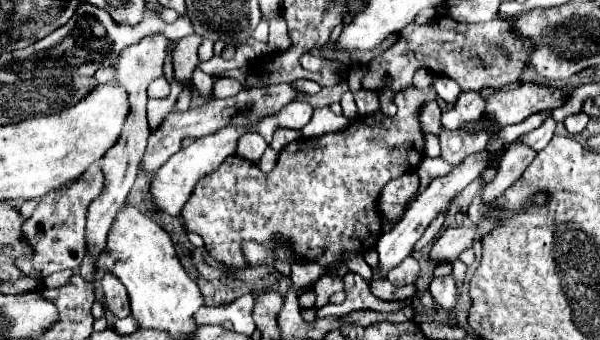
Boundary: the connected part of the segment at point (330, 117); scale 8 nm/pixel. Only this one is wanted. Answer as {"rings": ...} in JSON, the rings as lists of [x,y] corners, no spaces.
{"rings":[[[321,107],[321,109],[315,109],[311,121],[301,129],[301,133],[311,139],[311,137],[321,137],[325,133],[331,133],[331,131],[343,131],[351,121],[343,115],[335,115],[329,107]]]}

